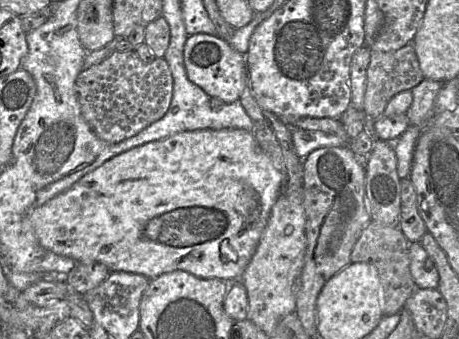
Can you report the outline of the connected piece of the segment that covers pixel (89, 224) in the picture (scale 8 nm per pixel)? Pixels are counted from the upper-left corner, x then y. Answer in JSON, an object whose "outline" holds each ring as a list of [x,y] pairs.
{"outline":[[[243,129],[195,130],[148,142],[113,157],[84,175],[68,190],[31,210],[29,219],[44,249],[72,258],[76,262],[99,262],[107,266],[111,272],[140,274],[149,280],[165,273],[182,270],[199,278],[220,279],[233,283],[240,279],[250,262],[266,227],[271,209],[282,191],[283,174],[274,167],[271,159],[260,149],[252,131]]]}

